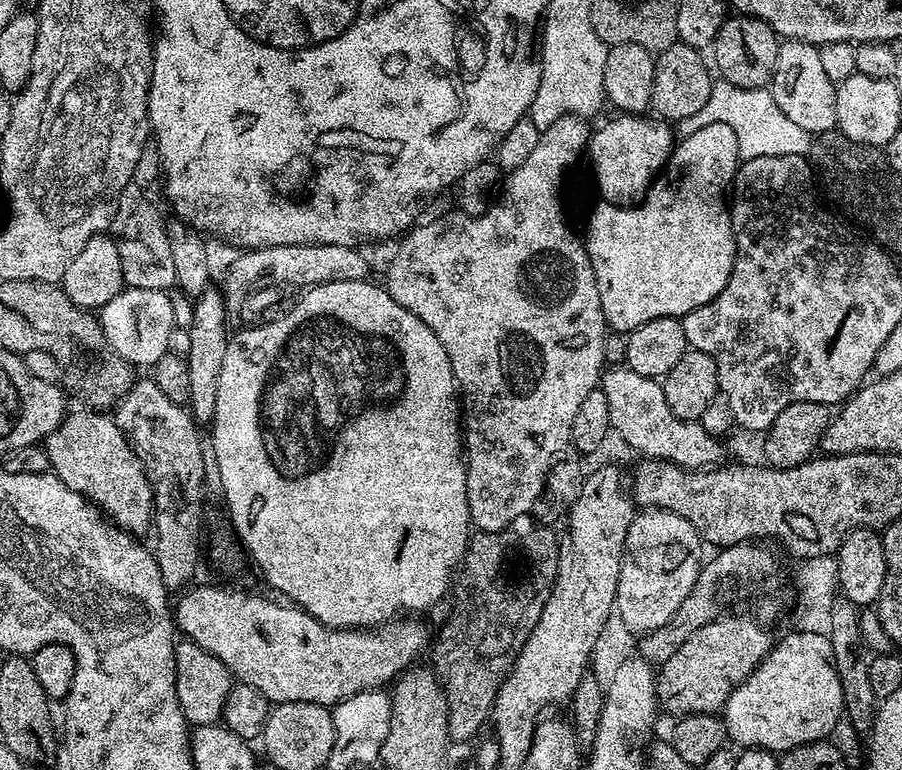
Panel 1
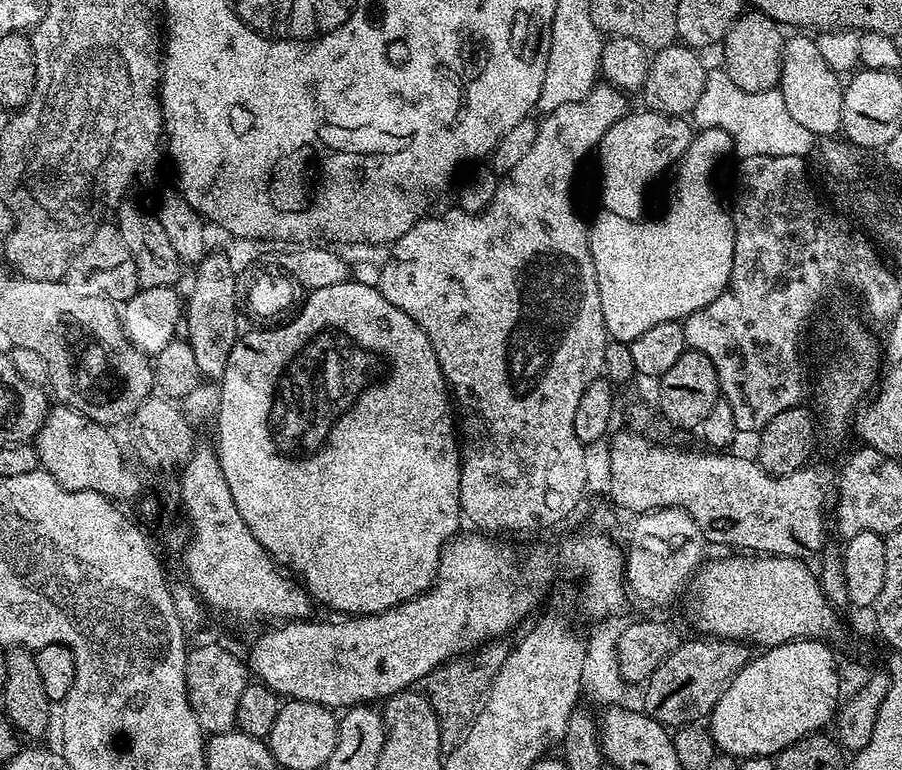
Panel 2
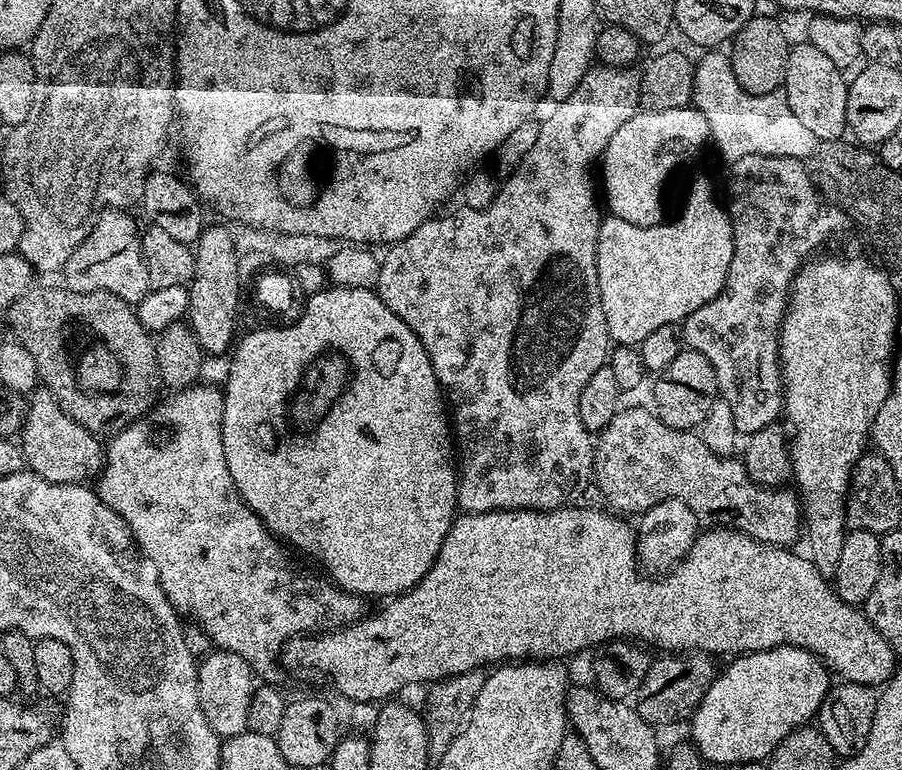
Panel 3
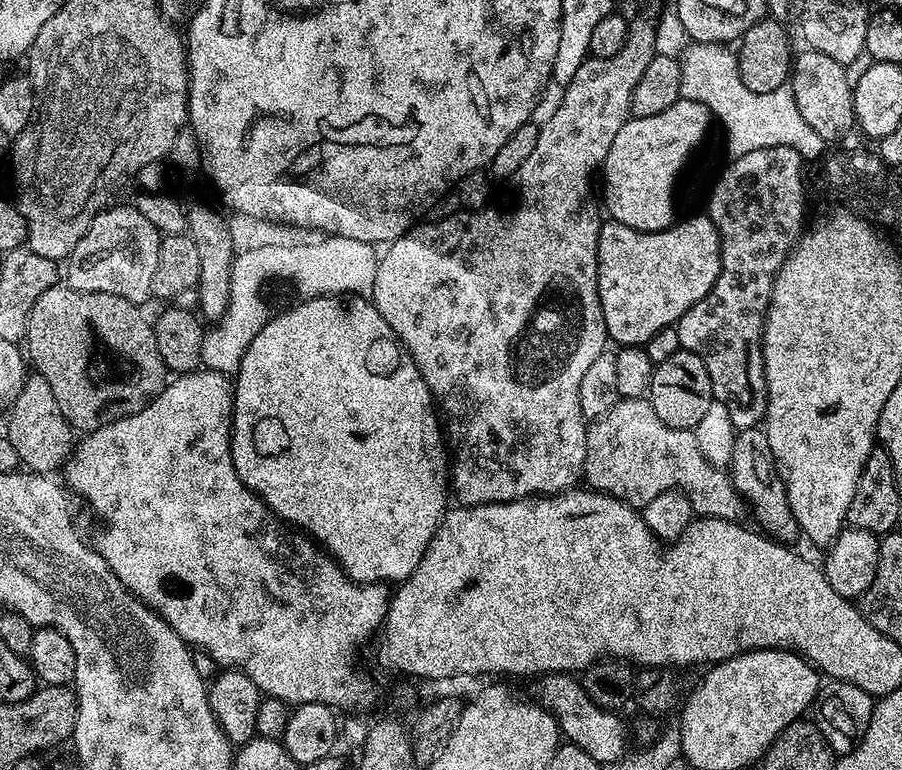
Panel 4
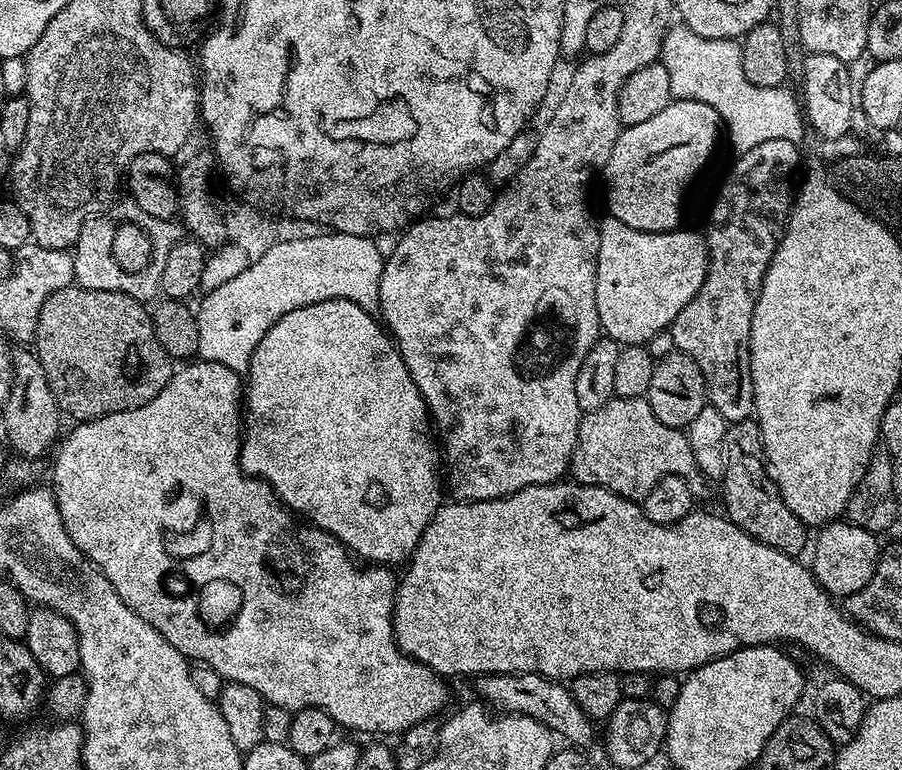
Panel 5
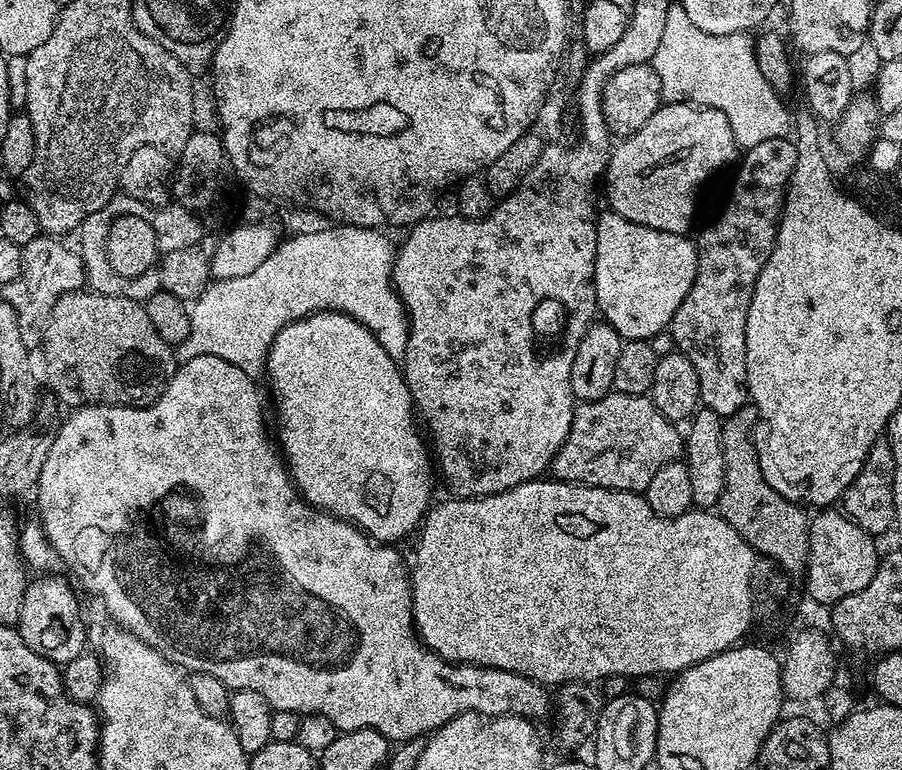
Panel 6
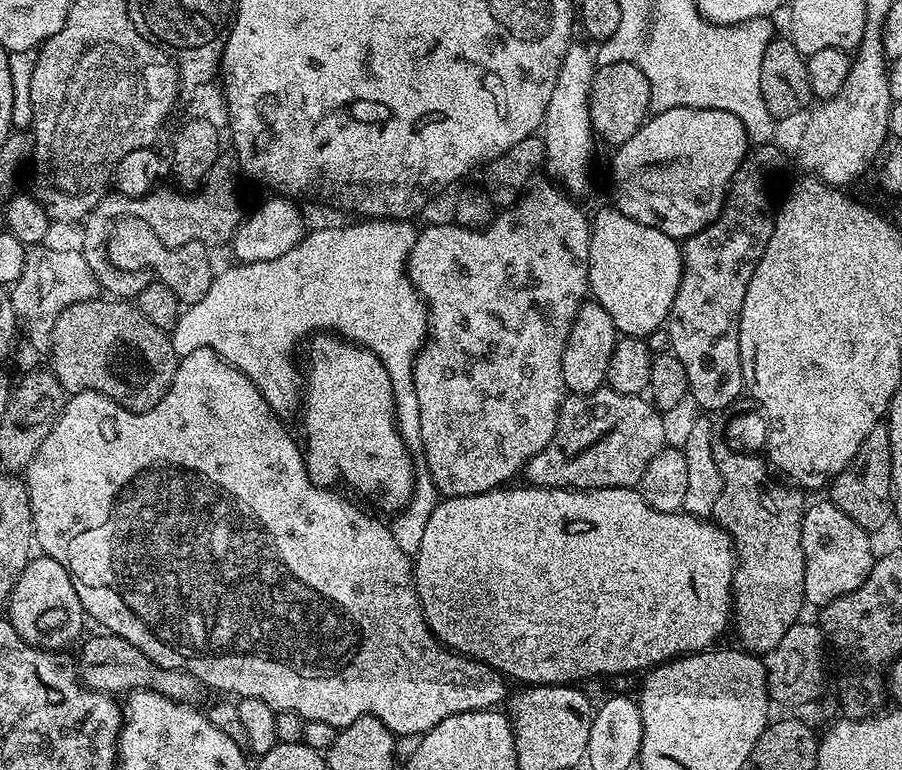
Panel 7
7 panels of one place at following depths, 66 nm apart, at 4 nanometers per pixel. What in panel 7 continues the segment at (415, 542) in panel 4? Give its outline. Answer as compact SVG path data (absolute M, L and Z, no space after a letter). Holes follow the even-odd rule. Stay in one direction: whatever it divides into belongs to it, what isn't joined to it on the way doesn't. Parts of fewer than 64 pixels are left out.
M339 334L313 335L306 347L308 372L306 368L306 387L302 392L302 448L308 477L321 486L336 486L341 480L349 484L358 495L365 496L373 504L373 509L381 508L391 514L401 513L412 501L417 469L412 468L413 453L396 425L396 399L392 379L390 374L386 374L386 366L382 366L382 362L368 348L353 344Z

